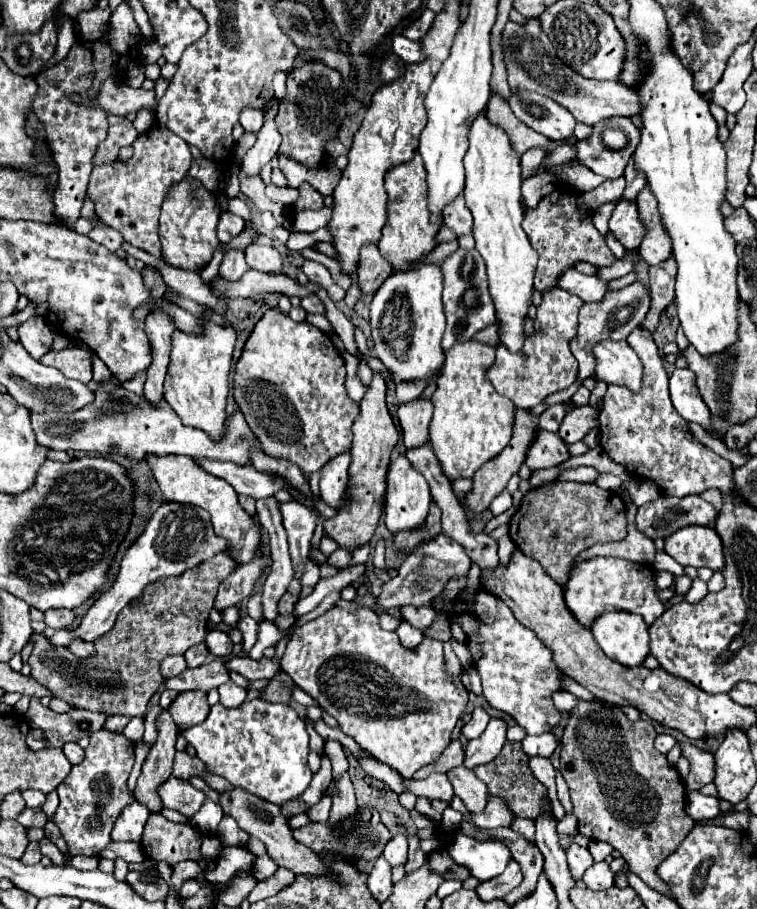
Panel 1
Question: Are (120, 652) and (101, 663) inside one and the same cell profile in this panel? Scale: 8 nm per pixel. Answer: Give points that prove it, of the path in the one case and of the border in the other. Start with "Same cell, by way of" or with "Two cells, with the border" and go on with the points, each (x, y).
Same cell, by way of (111, 661)

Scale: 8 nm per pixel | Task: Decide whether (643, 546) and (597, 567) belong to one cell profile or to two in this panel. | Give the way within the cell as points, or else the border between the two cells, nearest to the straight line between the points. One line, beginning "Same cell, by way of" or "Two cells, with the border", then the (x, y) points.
Two cells, with the border (576, 564), (582, 563), (587, 559), (598, 556), (625, 558), (634, 562), (652, 564)

